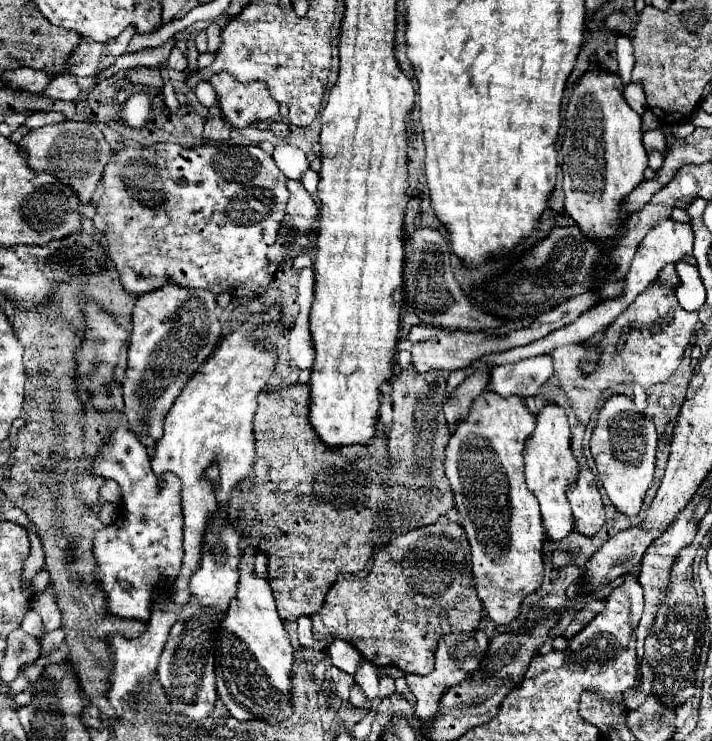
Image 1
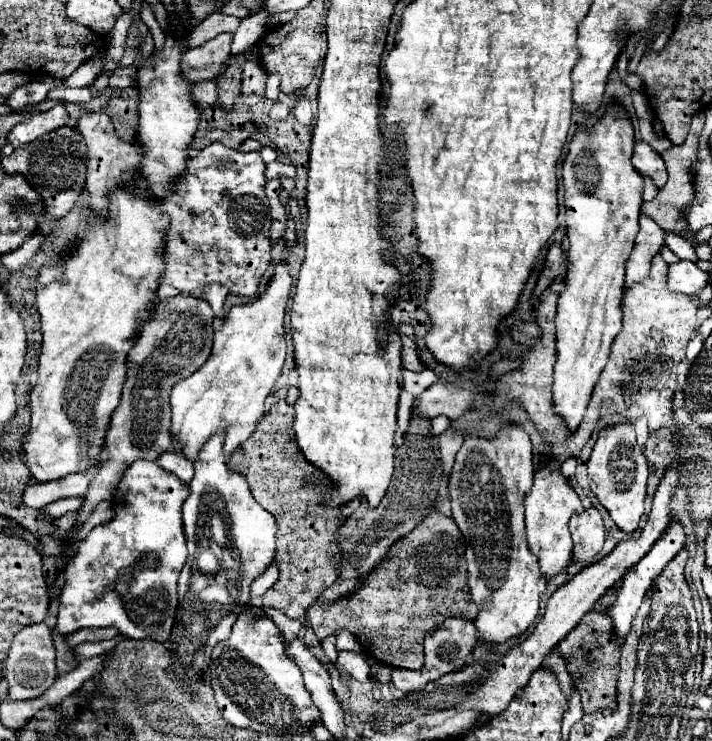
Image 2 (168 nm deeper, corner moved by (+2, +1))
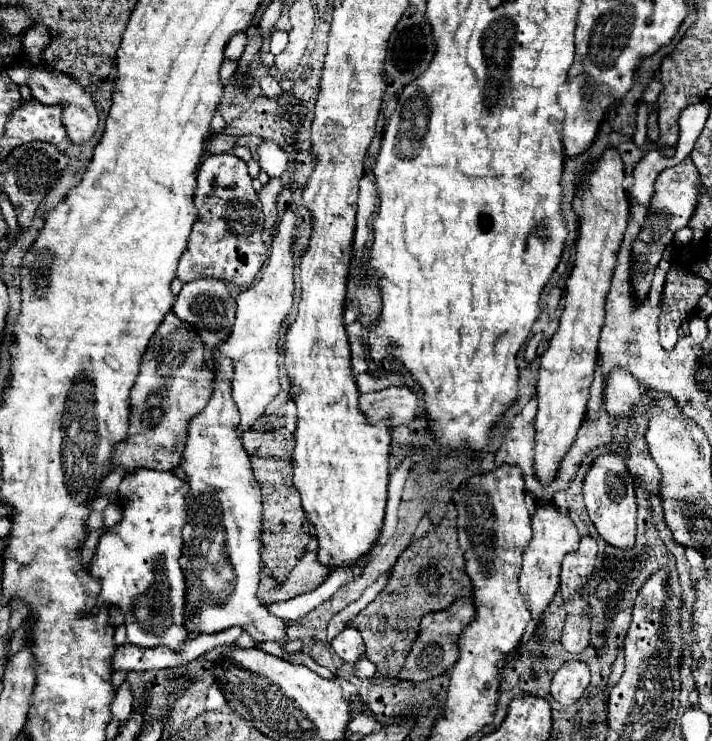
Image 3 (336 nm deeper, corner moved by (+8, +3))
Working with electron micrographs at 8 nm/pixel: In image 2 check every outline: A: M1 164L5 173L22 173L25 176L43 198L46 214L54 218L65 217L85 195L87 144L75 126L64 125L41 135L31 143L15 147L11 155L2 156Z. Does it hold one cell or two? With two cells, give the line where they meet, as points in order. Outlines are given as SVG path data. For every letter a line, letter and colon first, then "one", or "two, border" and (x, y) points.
A: one

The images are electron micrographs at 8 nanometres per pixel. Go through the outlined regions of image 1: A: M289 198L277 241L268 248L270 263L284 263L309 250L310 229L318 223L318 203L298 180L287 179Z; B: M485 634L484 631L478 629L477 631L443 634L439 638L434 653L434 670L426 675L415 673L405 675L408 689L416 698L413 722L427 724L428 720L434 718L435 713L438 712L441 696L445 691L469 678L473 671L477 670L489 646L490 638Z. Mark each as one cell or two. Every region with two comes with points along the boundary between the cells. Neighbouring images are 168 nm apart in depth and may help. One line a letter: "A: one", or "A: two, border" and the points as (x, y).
A: one
B: one

